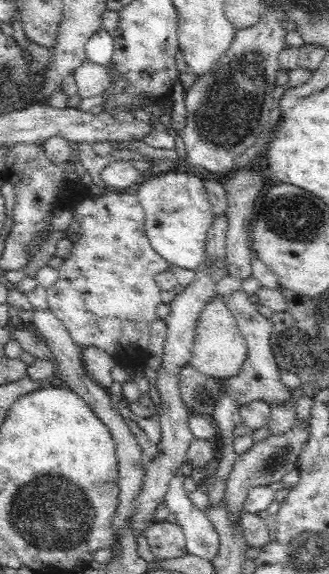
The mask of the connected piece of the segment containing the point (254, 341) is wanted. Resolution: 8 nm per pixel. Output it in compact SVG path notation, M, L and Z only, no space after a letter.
M242 290L234 292L228 297L223 297L223 300L234 315L240 332L247 342L247 355L245 361L243 361L241 371L223 380L225 394L233 399L238 406L261 401L269 407L295 407L296 400L293 399L292 393L288 391L288 387L281 382L280 369L272 352L270 341L273 324L271 320L259 314L255 304L249 300L248 295Z

